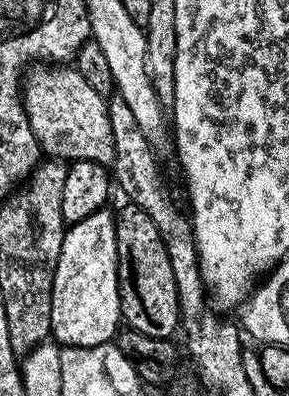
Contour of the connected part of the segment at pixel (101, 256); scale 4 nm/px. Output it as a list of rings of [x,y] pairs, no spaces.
[[[110,208],[98,209],[93,215],[81,219],[77,224],[70,226],[63,234],[61,243],[61,259],[57,259],[57,271],[53,275],[53,291],[51,292],[51,337],[63,347],[97,347],[108,344],[111,337],[121,326],[119,311],[119,260],[117,259],[117,231],[115,230],[115,213]]]

